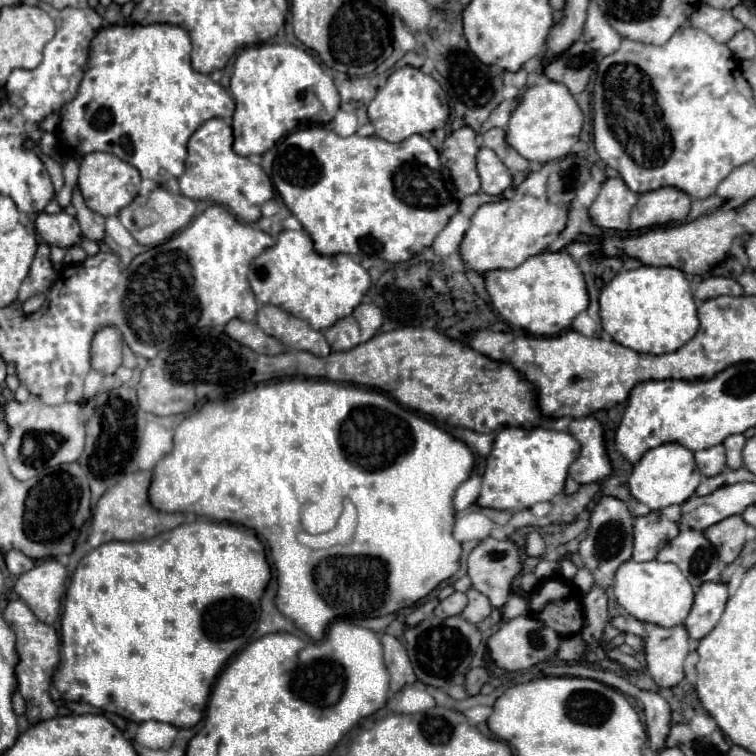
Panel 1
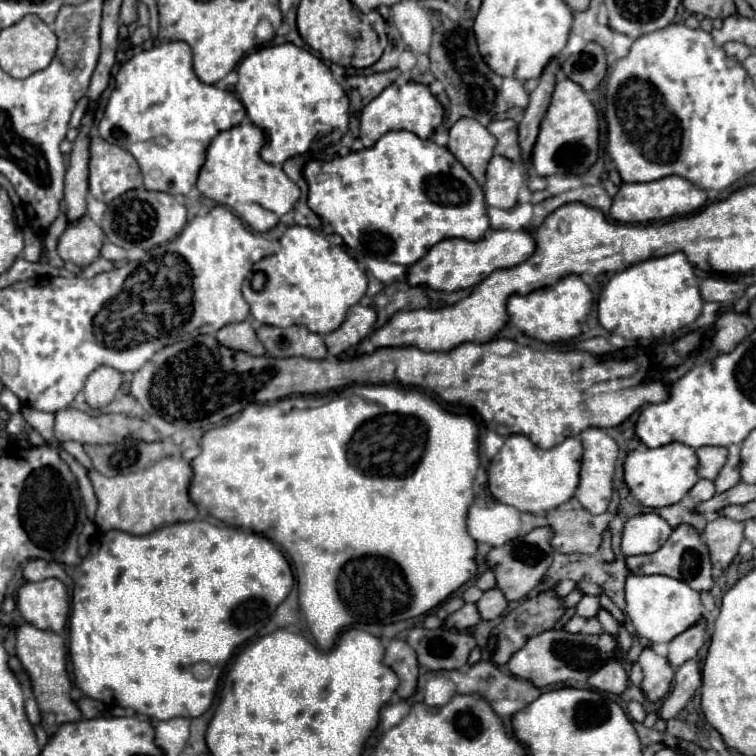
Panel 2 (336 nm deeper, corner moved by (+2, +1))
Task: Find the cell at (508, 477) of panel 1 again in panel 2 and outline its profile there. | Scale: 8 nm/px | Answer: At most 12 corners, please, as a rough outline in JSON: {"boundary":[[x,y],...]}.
{"boundary":[[509,435],[489,463],[497,501],[543,513],[577,489],[577,437],[545,451]]}

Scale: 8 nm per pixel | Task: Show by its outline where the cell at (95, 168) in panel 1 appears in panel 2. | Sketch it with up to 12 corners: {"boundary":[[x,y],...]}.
{"boundary":[[101,137],[89,145],[89,195],[111,203],[143,185],[135,157]]}

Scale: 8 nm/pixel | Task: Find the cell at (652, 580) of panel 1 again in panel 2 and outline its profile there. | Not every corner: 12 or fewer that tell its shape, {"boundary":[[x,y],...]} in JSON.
{"boundary":[[667,575],[625,581],[641,637],[667,643],[703,615],[699,593]]}

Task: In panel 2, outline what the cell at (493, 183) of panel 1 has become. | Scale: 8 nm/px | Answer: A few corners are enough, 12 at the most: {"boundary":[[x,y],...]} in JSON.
{"boundary":[[493,155],[487,165],[485,201],[511,209],[523,185],[519,165]]}

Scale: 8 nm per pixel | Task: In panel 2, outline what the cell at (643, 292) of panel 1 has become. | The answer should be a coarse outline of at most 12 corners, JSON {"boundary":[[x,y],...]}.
{"boundary":[[683,253],[619,271],[599,323],[629,341],[691,325],[703,299]]}

